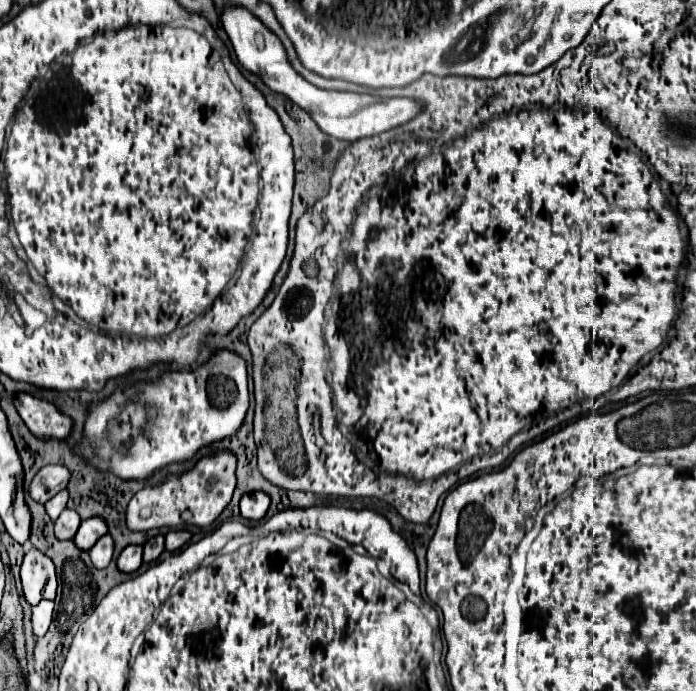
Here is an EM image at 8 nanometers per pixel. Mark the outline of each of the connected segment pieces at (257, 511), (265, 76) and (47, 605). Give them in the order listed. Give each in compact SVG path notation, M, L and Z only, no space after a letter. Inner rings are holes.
M264 492L246 494L240 500L240 512L248 520L262 520L266 510L268 510L268 506L270 506L270 498Z
M228 6L224 10L222 26L228 32L228 38L234 46L238 62L248 72L258 76L270 90L274 90L276 94L284 94L296 106L306 110L310 114L310 118L316 122L316 126L328 136L348 140L348 142L360 140L360 138L382 134L390 128L396 128L396 126L412 120L420 112L418 102L414 102L410 98L378 98L378 96L370 96L370 94L318 90L310 82L302 80L302 76L294 74L294 70L286 58L286 50L284 50L282 42L270 30L266 30L266 26L262 26L262 22L258 22L258 18L254 18L254 14L250 14L248 10L244 10L240 6Z
M44 600L32 606L32 632L34 636L44 636L50 622L52 622L52 612L54 612L54 602Z

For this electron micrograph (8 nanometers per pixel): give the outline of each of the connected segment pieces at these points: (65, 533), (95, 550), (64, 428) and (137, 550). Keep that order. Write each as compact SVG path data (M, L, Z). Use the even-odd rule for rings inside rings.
M64 510L54 522L54 534L58 540L70 540L80 526L80 516L74 510Z
M106 534L106 536L102 536L102 538L90 548L88 554L90 554L90 560L92 560L94 568L102 570L102 568L106 568L106 566L110 564L112 552L114 552L114 542L112 542L110 534Z
M18 392L14 396L14 406L24 424L32 430L32 434L40 438L66 438L72 430L72 420L60 414L56 406L26 392Z
M126 546L116 560L120 572L134 572L142 564L142 546Z

